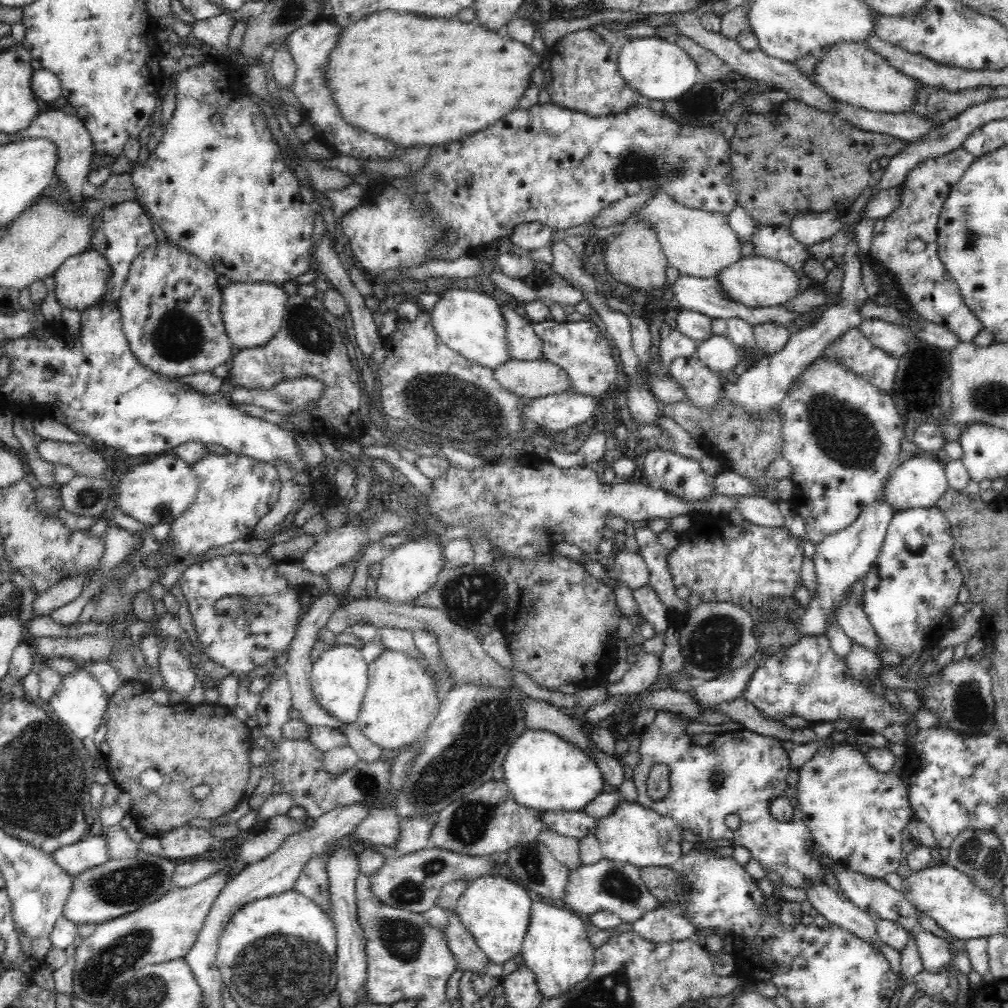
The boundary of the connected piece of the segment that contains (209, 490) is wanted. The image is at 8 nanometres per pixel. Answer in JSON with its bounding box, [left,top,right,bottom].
[168,453,280,558]

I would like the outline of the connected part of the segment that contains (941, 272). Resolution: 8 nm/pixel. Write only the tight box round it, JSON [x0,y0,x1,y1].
[867,147,982,342]

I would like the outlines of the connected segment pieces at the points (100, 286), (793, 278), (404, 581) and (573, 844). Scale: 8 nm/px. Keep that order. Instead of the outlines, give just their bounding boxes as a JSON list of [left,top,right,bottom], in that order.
[[54,251,110,314],[714,255,799,308],[375,539,443,604],[537,828,582,871]]

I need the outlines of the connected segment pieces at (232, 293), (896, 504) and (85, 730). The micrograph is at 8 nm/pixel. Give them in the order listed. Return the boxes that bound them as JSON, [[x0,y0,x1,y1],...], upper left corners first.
[[221,283,289,352],[884,454,949,510],[48,668,109,738]]

